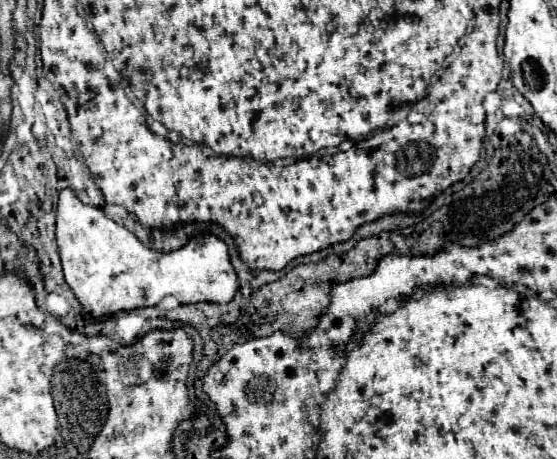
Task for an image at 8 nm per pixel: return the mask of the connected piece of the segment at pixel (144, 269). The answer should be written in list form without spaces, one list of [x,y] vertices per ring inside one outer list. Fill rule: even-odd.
[[[63,189],[59,193],[55,219],[57,219],[55,237],[57,237],[57,245],[59,245],[65,281],[73,289],[75,297],[79,299],[85,315],[105,317],[105,315],[113,315],[117,311],[153,307],[165,295],[173,295],[179,303],[199,303],[199,301],[229,303],[239,289],[239,277],[231,265],[227,243],[215,235],[191,237],[187,241],[187,245],[183,245],[177,251],[167,251],[167,253],[155,251],[155,249],[145,247],[135,237],[135,233],[131,233],[125,225],[119,225],[113,219],[109,219],[101,209],[81,203],[79,197],[71,189]]]

